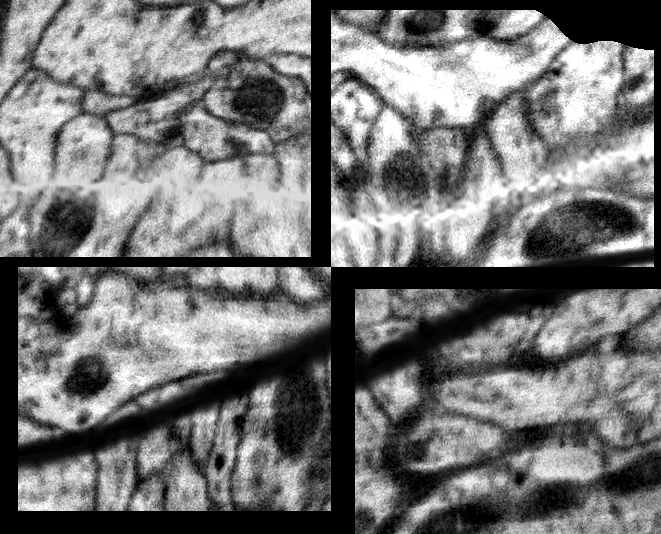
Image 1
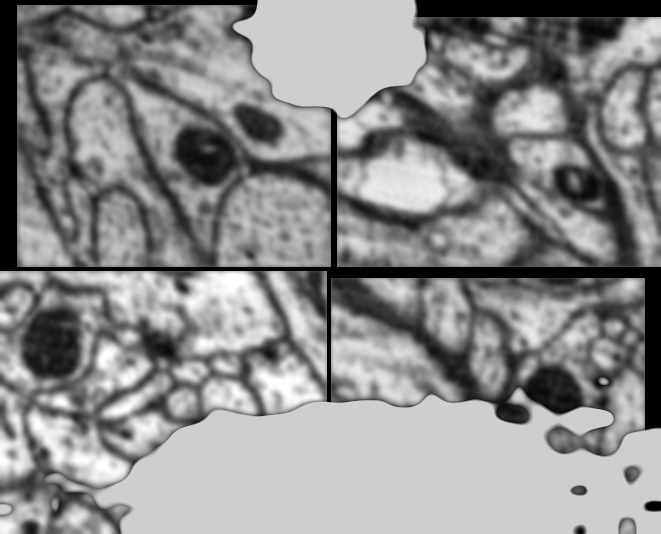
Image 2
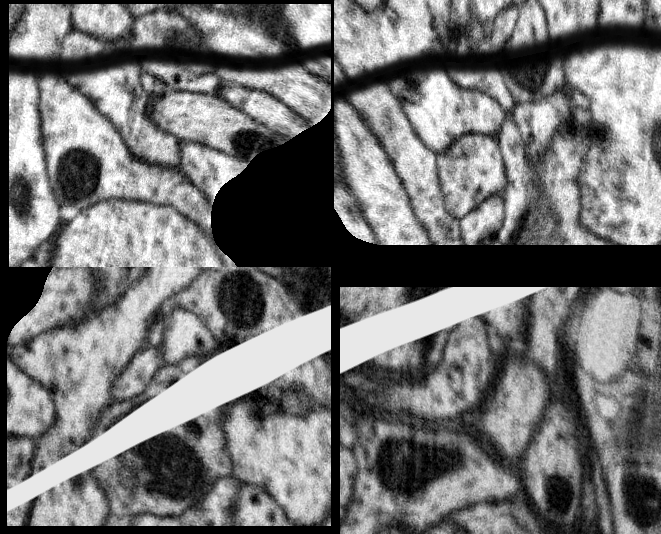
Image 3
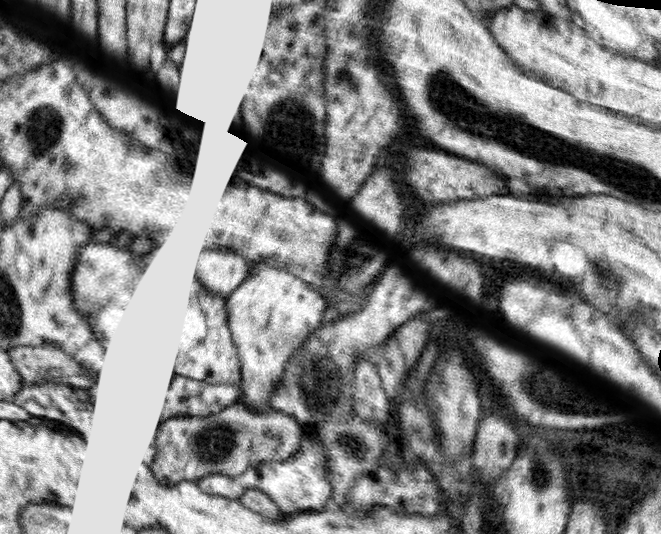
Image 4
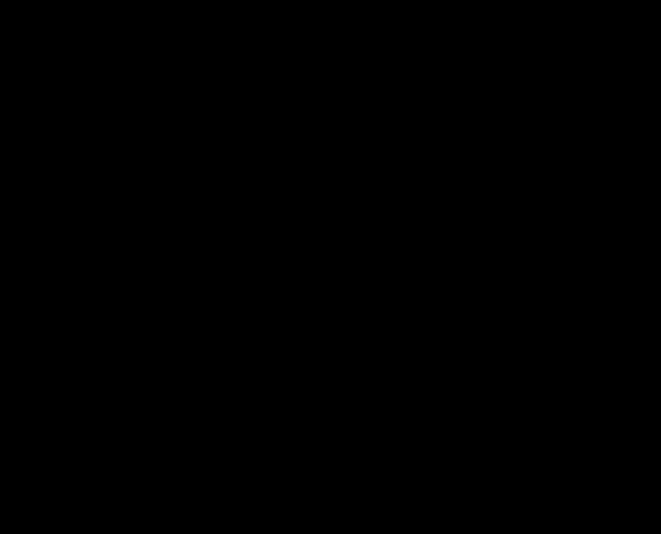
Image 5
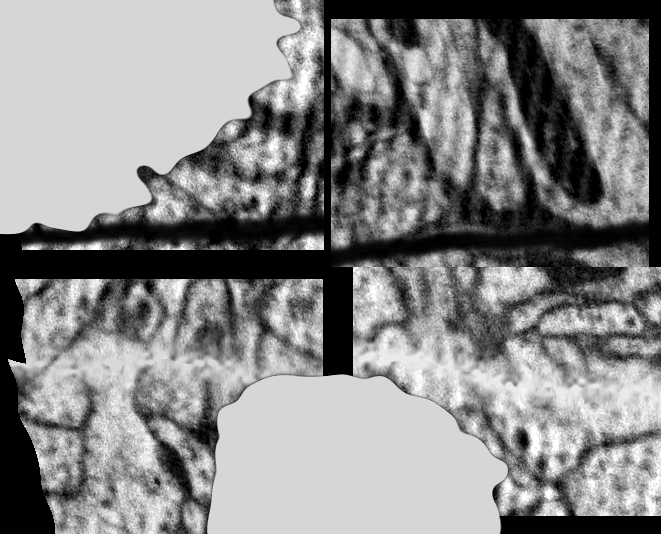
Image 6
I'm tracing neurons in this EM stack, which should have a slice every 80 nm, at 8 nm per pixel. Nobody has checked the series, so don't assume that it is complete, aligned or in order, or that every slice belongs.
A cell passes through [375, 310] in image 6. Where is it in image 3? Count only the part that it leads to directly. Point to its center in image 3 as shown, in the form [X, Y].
[306, 467]

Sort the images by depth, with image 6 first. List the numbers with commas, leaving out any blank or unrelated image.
6, 4, 1, 3, 2

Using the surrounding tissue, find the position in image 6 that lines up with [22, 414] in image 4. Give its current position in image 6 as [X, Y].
[189, 512]

